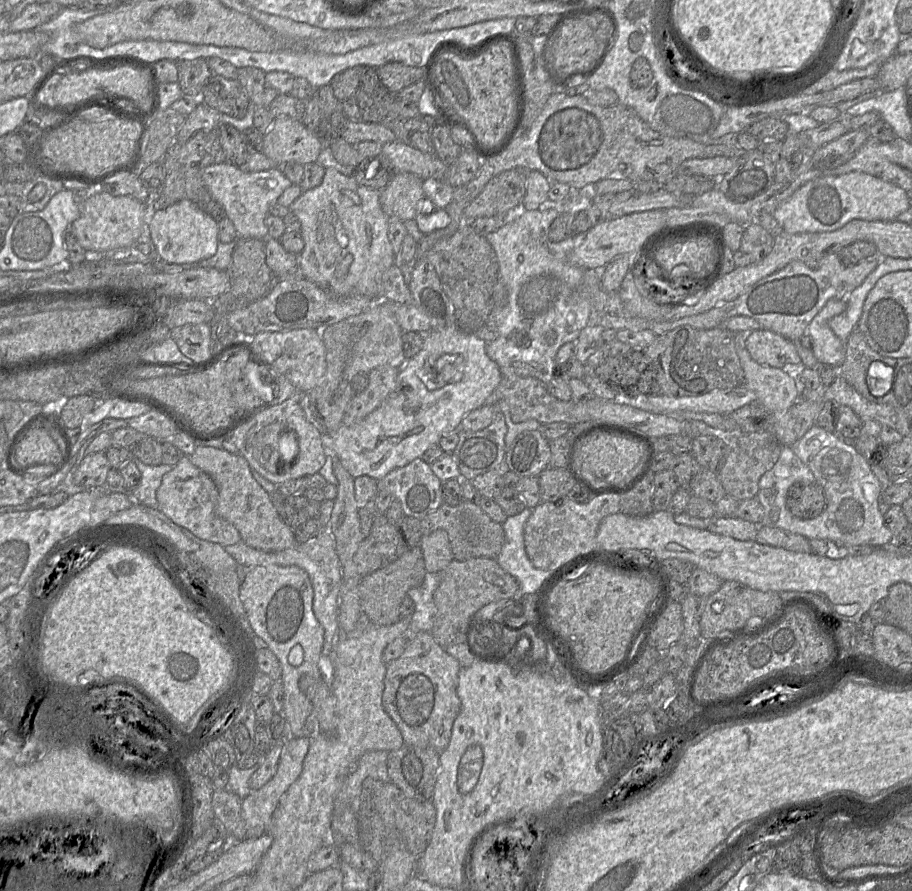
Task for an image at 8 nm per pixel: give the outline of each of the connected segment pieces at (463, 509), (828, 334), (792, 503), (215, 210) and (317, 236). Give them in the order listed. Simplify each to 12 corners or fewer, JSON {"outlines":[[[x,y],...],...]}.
{"outlines":[[[442,503],[422,536],[447,532],[453,559],[496,558],[502,524],[477,504]],[[830,299],[806,333],[812,352],[838,369],[846,357],[829,321],[847,308],[847,299]],[[795,482],[786,507],[800,519],[818,517],[826,508],[823,488]],[[215,131],[172,144],[162,158],[164,187],[154,211],[194,202],[225,217],[202,180],[226,162]],[[334,168],[290,206],[299,274],[379,299],[395,264],[380,191]]]}

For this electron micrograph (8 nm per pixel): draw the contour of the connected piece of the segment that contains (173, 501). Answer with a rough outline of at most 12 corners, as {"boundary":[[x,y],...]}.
{"boundary":[[184,455],[164,474],[158,509],[200,539],[234,545],[218,489]]}

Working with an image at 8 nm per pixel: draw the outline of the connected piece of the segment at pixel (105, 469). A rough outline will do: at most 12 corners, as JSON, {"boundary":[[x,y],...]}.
{"boundary":[[105,451],[86,454],[73,475],[84,488],[105,485]]}

